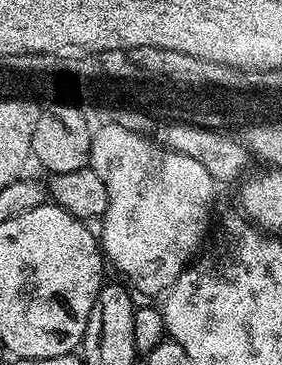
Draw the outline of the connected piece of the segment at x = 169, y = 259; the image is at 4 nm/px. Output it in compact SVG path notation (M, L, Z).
M119 124L96 131L92 137L95 144L89 153L89 166L102 178L109 192L109 203L103 215L105 227L99 230L99 245L104 257L113 261L118 272L126 278L124 281L138 295L164 295L175 284L177 277L198 257L197 249L205 233L206 238L210 233L209 213L213 210L215 181L207 168L191 156L166 149L152 137L145 140L133 138L133 133L127 132Z

